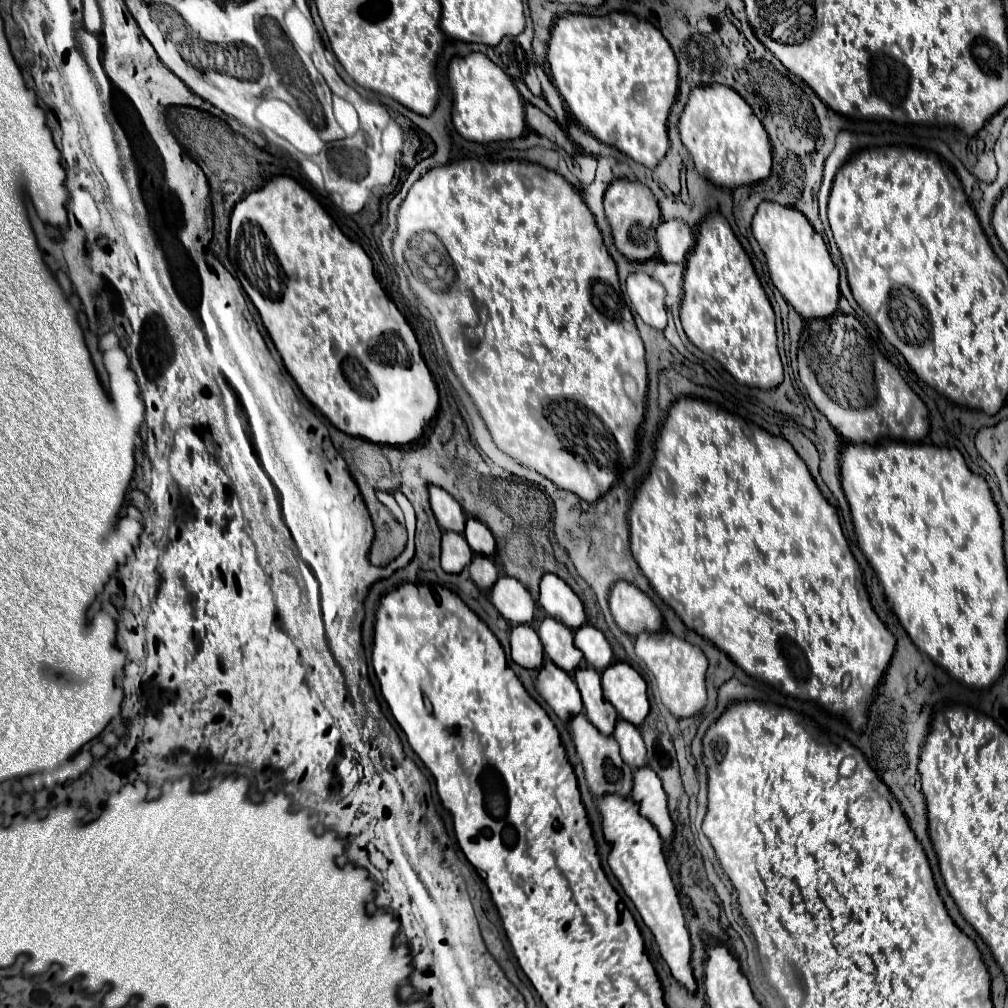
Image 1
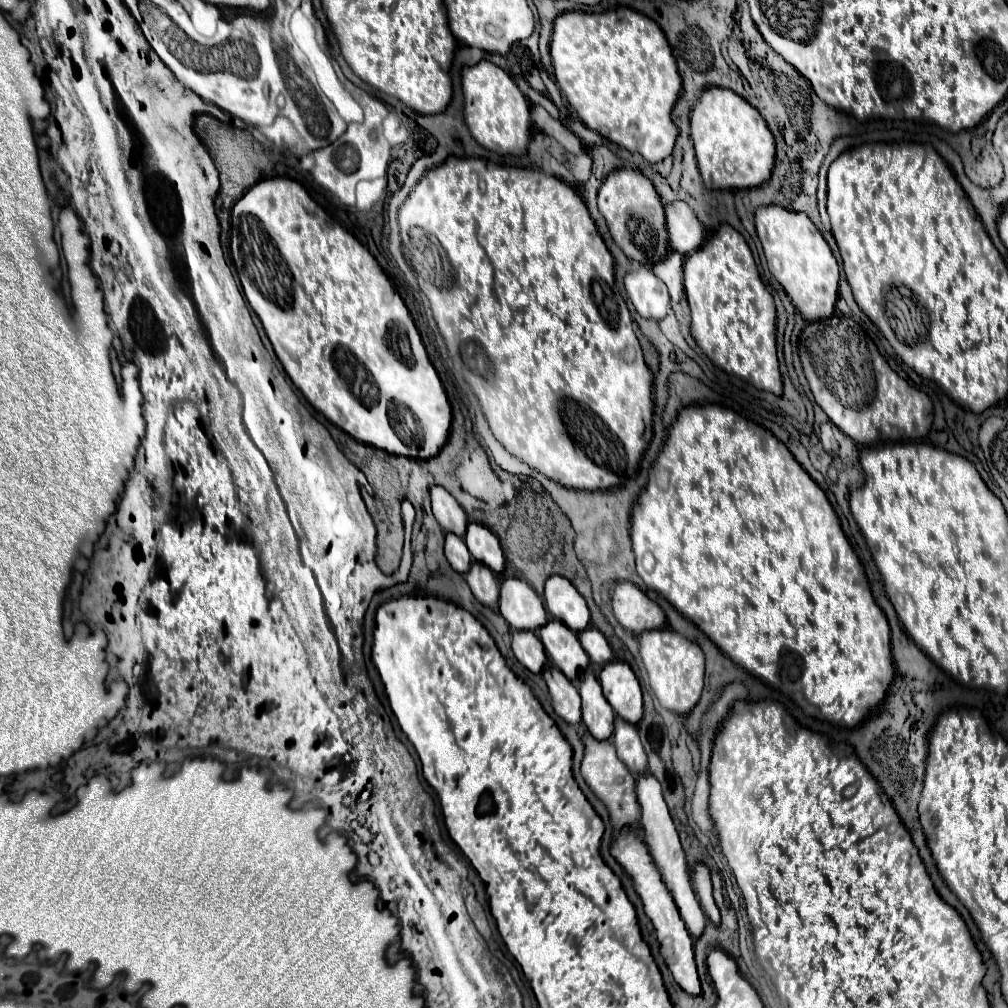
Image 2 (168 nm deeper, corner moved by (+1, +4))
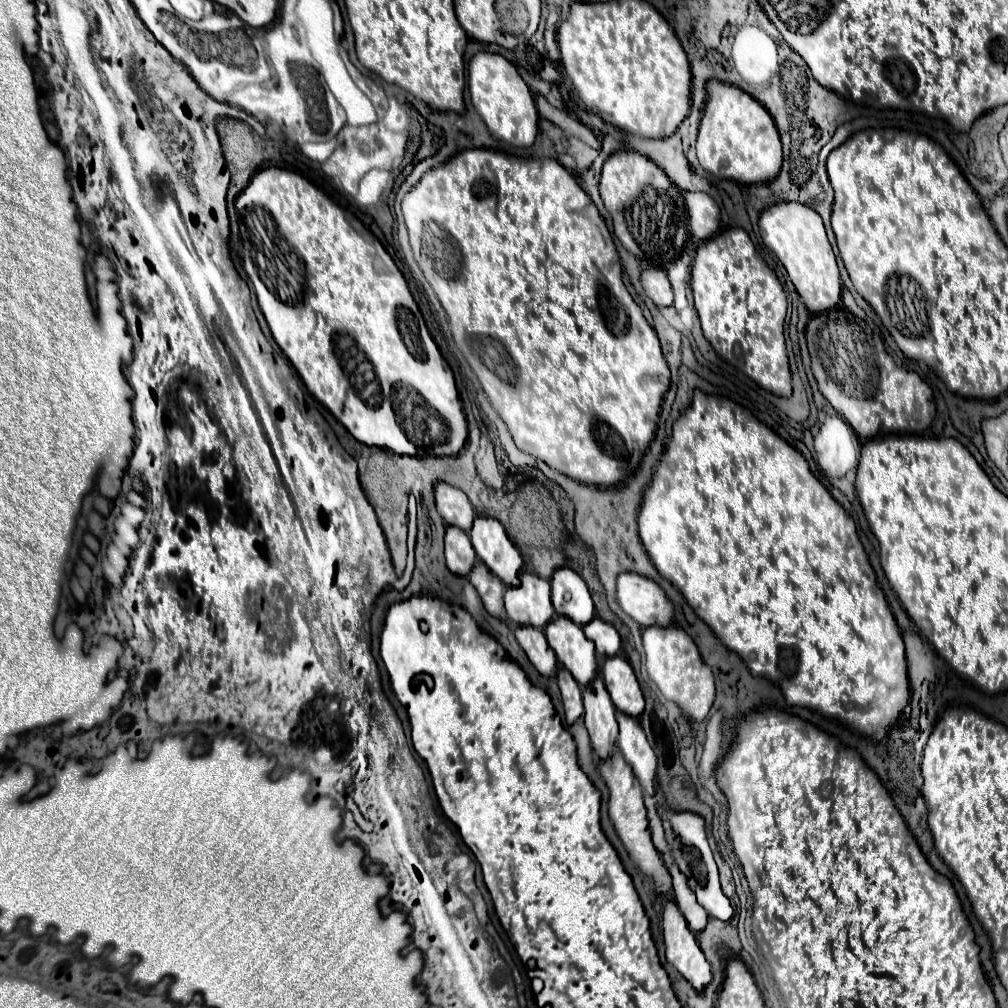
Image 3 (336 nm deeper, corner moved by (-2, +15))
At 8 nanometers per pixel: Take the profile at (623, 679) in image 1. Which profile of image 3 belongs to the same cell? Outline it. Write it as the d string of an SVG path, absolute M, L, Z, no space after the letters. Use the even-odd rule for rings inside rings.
M621 654L607 658L603 666L603 678L617 710L637 718L643 712L645 700L629 660Z

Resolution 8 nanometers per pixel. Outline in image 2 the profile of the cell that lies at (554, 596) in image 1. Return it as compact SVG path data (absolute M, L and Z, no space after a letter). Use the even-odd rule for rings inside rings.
M552 575L546 581L544 599L546 599L546 607L548 607L550 615L556 617L558 621L566 623L566 627L570 627L572 631L580 633L588 627L588 623L590 623L588 605L568 579L564 579L560 575Z

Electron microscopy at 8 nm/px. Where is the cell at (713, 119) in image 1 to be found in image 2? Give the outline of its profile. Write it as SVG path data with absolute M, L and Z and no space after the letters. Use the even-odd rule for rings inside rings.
M722 87L702 91L690 115L690 137L708 189L750 189L770 179L776 155L774 137L758 109L734 91Z

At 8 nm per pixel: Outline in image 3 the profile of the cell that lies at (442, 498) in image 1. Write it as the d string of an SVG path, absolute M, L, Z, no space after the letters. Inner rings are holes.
M437 482L435 484L435 502L437 502L437 512L449 526L457 526L461 530L469 530L475 520L475 510L469 502L469 498L455 486L447 482Z

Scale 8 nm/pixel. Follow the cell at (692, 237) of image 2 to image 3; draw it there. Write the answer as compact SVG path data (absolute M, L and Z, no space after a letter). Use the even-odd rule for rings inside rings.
M683 192L689 212L689 232L695 238L711 238L719 230L719 208L705 192Z

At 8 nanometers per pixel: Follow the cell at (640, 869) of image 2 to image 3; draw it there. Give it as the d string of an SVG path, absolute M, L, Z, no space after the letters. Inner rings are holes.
M667 896L659 898L663 908L663 938L667 948L667 962L673 964L695 990L703 990L711 982L711 966L705 960L693 932L689 930L677 904Z

